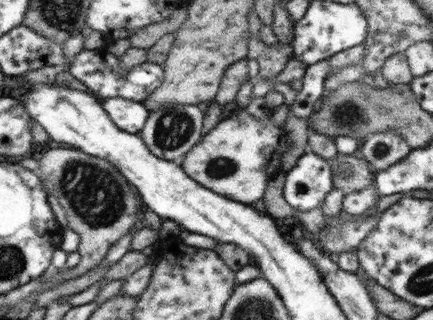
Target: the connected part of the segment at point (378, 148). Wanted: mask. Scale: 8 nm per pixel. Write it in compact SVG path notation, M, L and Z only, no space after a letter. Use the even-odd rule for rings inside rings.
M391 130L369 136L361 149L364 159L371 163L376 173L397 164L411 150L412 147L409 147L405 138Z

